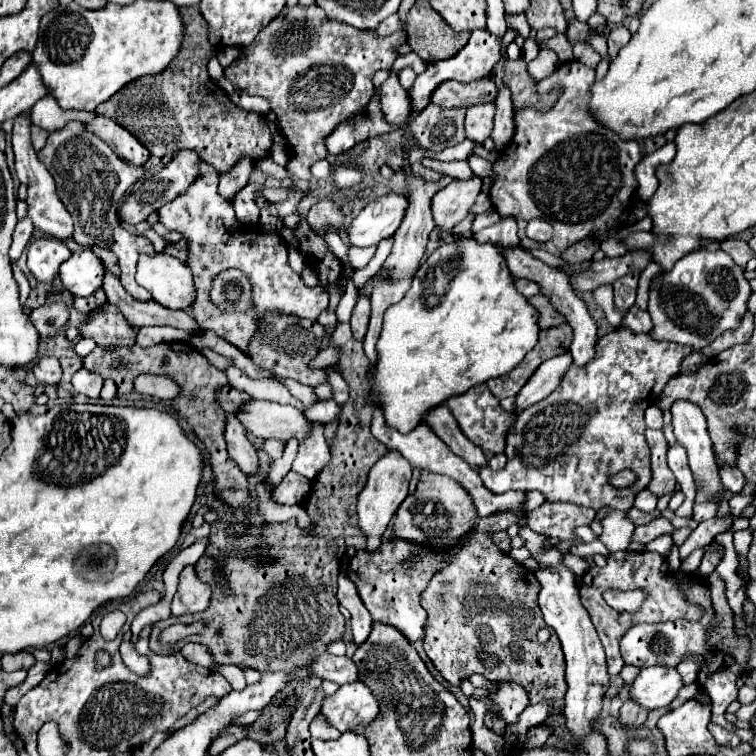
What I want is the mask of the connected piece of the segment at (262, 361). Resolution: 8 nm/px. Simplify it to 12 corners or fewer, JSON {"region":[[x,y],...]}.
{"region":[[264,314],[248,356],[276,378],[318,386],[326,328]]}

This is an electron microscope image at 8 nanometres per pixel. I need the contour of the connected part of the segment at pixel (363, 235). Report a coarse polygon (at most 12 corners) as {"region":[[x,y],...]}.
{"region":[[408,198],[370,200],[348,226],[350,244],[376,246],[404,220]]}

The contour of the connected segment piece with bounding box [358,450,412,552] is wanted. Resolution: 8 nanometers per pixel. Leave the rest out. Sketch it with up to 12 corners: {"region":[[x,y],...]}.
{"region":[[388,450],[358,496],[358,526],[376,550],[408,496],[410,462]]}

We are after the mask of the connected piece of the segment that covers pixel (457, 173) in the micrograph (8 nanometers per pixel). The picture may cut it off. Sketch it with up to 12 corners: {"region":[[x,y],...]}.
{"region":[[425,158],[423,165],[458,179],[474,176],[467,161],[441,162]]}

